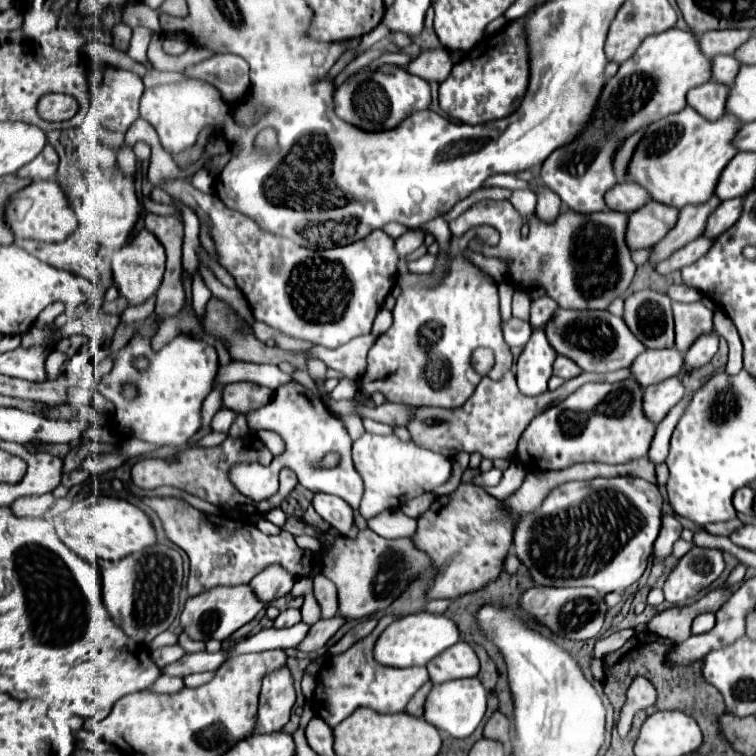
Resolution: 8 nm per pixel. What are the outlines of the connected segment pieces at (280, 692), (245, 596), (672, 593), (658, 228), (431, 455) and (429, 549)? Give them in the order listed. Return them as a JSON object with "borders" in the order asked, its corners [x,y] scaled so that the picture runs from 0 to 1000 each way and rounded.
{"borders":[[[[370,884],[347,899],[341,952],[336,968],[365,968],[384,952],[386,934],[392,929],[392,915],[386,907],[386,894],[381,884]]],[[[325,775],[317,778],[280,778],[280,783],[270,783],[267,788],[257,788],[246,794],[246,802],[238,812],[238,828],[254,847],[299,847],[317,828],[328,825],[349,802],[339,796],[333,780]]],[[[918,722],[899,738],[878,772],[878,788],[892,802],[905,802],[918,794],[931,778],[952,765],[960,746],[952,728]]],[[[860,265],[831,288],[831,325],[836,331],[868,325],[897,294],[897,275]]],[[[481,571],[481,577],[476,577],[466,587],[466,608],[484,646],[479,667],[476,667],[476,680],[484,688],[489,688],[492,683],[500,683],[508,675],[529,672],[529,667],[537,667],[553,653],[574,651],[574,646],[585,643],[598,624],[593,606],[553,590],[548,582],[534,585],[524,574],[500,577],[500,574]]],[[[608,640],[603,651],[577,659],[569,675],[553,685],[553,701],[545,709],[545,717],[569,735],[574,751],[574,765],[563,783],[566,794],[598,794],[656,767],[677,722],[677,693],[651,693],[656,667],[661,664],[646,656],[635,643]]]]}

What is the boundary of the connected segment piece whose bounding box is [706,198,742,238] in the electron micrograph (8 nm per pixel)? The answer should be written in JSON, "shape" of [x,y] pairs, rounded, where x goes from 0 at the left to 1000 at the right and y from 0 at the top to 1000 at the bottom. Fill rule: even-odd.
{"shape":[[[981,262],[955,267],[952,275],[944,278],[944,286],[937,291],[934,307],[950,315],[950,312],[952,312],[955,307],[960,307],[968,296],[974,296],[974,291],[976,291],[979,283],[981,283]]]}

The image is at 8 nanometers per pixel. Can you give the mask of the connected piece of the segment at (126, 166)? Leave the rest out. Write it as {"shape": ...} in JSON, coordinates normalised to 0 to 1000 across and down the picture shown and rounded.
{"shape":[[[167,189],[164,190],[164,196],[155,204],[155,216],[160,225],[164,226],[165,231],[177,235],[180,226],[180,206],[176,197]]]}

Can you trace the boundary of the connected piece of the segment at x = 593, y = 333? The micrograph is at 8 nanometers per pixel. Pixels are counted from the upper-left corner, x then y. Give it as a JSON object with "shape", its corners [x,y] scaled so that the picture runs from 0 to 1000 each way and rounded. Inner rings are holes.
{"shape":[[[738,407],[730,418],[730,423],[720,431],[725,452],[730,460],[767,481],[772,492],[812,492],[820,487],[836,484],[844,468],[849,468],[854,460],[852,455],[833,439],[828,426],[804,410],[783,413],[783,410],[749,410]]]}

